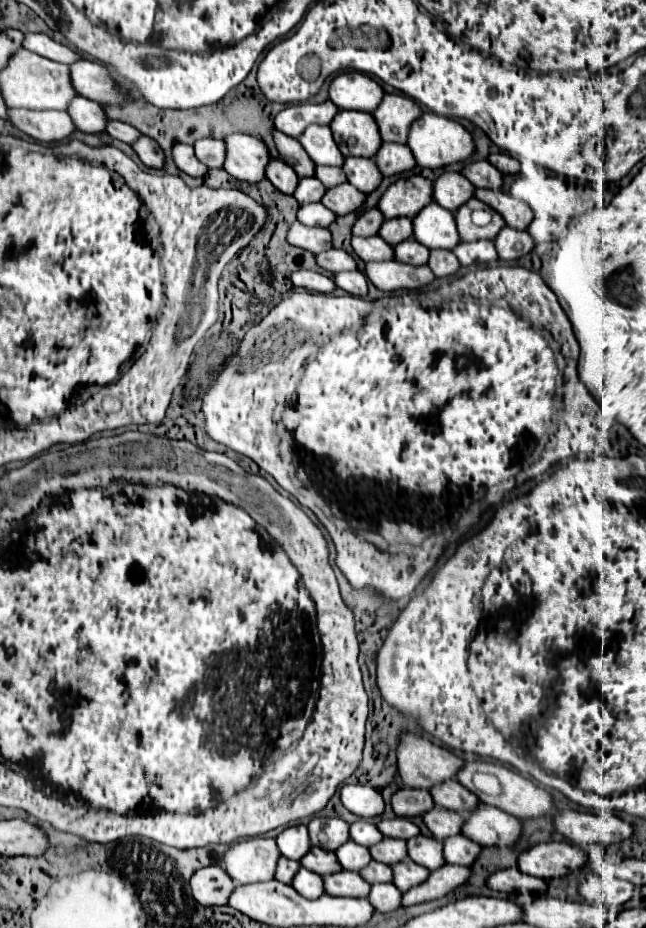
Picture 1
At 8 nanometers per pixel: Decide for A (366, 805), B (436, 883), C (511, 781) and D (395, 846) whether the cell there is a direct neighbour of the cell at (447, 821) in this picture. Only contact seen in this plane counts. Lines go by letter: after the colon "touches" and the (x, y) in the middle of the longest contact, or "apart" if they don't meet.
A: apart
B: apart
C: apart
D: apart

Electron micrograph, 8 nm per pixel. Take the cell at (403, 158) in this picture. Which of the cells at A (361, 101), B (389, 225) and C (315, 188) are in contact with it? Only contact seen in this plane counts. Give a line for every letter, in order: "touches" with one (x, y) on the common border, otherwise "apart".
A: apart
B: apart
C: apart

